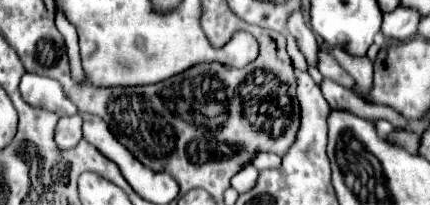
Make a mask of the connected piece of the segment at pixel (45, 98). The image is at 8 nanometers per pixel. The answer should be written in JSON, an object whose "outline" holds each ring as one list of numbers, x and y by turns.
{"outline":[[25,73,21,77,19,91,21,91,23,99,29,105,33,105,33,107,45,107,45,109,57,113,59,117,79,113,79,109,75,107,75,103,65,95,61,83,57,83,57,81,49,79,49,77]]}

